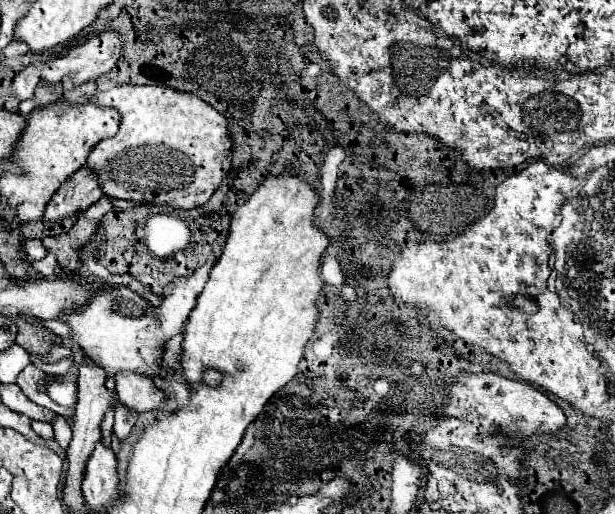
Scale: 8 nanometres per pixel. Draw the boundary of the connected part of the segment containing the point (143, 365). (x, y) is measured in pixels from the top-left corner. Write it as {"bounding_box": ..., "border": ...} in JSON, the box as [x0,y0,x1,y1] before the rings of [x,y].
{"bounding_box":[61,288,165,376],"border":[[[107,288],[93,294],[83,312],[69,312],[61,318],[73,328],[73,340],[83,352],[87,352],[109,376],[119,372],[137,372],[143,376],[161,376],[161,356],[165,350],[165,334],[155,318],[153,306],[131,292],[129,288]]]}

